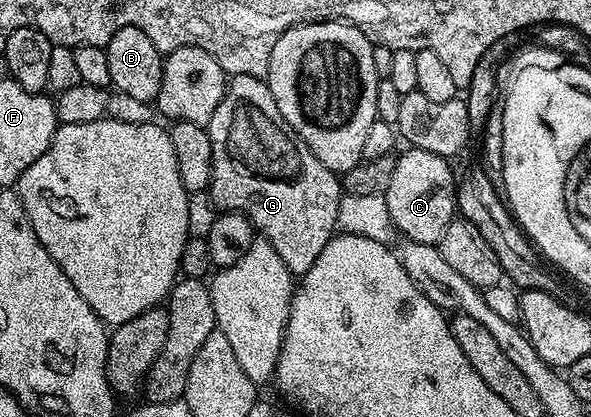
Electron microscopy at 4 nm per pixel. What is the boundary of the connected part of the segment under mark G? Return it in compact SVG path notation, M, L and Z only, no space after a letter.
M232 76L227 81L227 92L221 106L213 110L213 118L206 124L209 142L213 146L213 174L209 195L216 209L240 212L255 227L262 239L268 240L277 250L277 258L285 262L287 269L302 278L317 262L321 250L336 235L339 223L341 180L329 171L305 146L305 142L281 118L277 102L269 90L266 79L257 76Z

